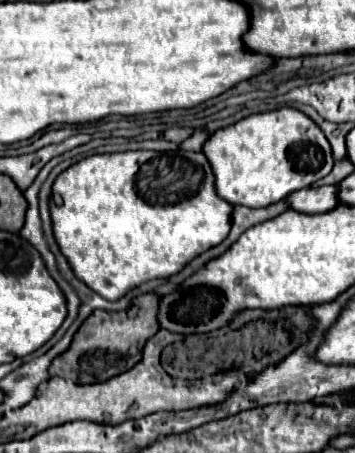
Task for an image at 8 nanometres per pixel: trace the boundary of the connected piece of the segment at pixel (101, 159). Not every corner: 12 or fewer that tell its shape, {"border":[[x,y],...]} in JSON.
{"border":[[202,152],[96,154],[50,196],[106,300],[230,232]]}

